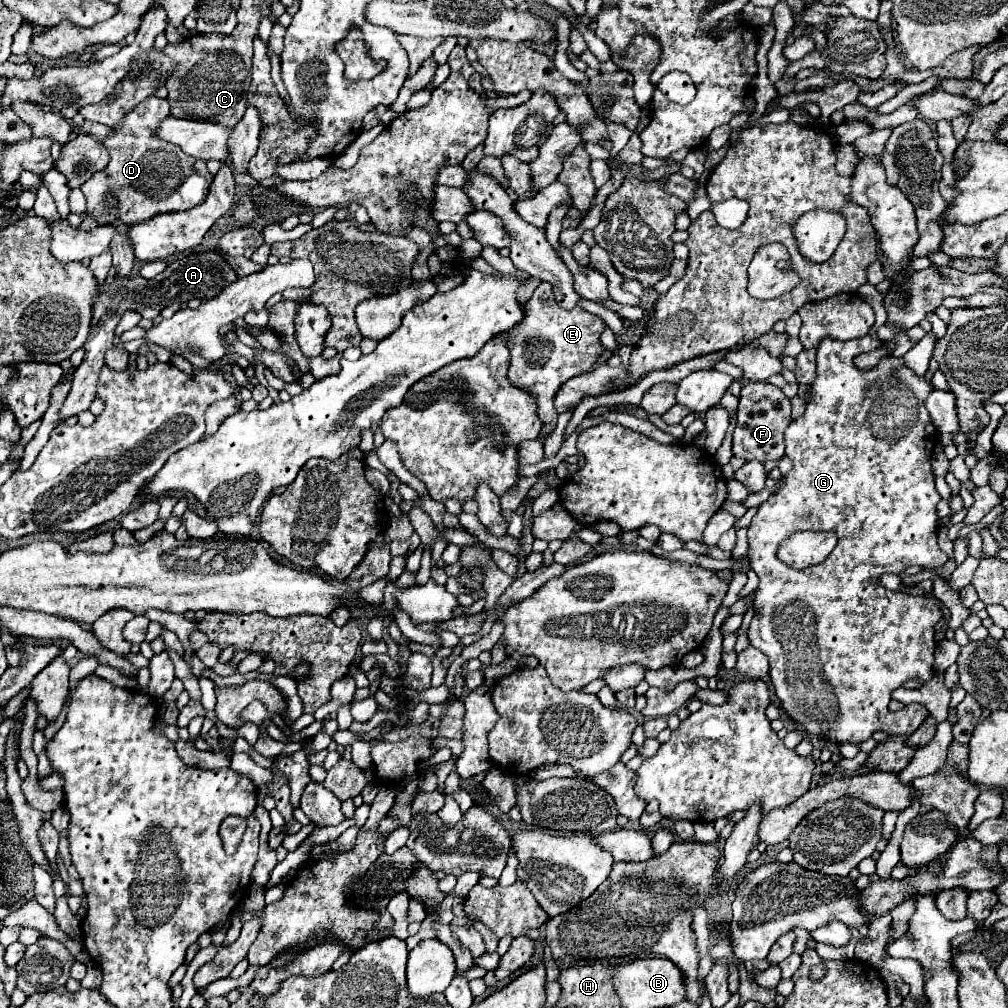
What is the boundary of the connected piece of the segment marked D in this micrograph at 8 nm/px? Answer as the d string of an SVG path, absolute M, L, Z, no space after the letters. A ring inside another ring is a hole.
M149 96L145 102L135 106L123 122L119 122L117 134L105 138L103 146L109 152L109 164L93 174L83 186L81 192L87 198L87 214L97 220L99 226L111 222L111 216L121 220L149 220L155 214L189 210L201 204L207 196L213 176L207 172L205 162L193 156L187 156L179 146L161 140L157 136L159 124L169 118L169 102L157 96ZM111 194L117 198L117 206L105 206L105 196Z

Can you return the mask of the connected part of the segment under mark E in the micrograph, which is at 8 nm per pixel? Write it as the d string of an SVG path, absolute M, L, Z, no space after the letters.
M541 282L537 286L537 290L533 292L531 300L525 304L525 310L529 310L529 314L525 314L525 322L521 322L521 326L513 326L513 330L509 330L509 350L511 350L511 366L509 366L509 380L513 386L517 388L525 388L529 394L533 394L539 402L539 414L547 412L551 414L551 422L545 424L557 424L557 410L553 406L555 394L557 390L573 376L577 374L585 374L589 370L593 370L599 362L599 356L605 352L605 346L601 344L599 336L605 330L605 322L581 308L573 308L573 310L563 310L561 306L557 306L555 302L555 294L553 294L553 286L549 282Z

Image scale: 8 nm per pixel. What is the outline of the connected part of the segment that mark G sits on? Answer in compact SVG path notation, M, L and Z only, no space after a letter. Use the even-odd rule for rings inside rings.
M865 336L865 338L855 338L849 342L841 342L841 340L833 340L833 338L825 338L821 340L821 346L817 348L817 378L813 382L813 398L807 404L807 410L801 418L797 418L789 430L785 432L785 454L793 460L793 468L787 472L785 480L785 488L779 490L775 496L771 496L767 502L763 502L759 506L759 512L755 514L751 526L749 526L749 556L751 556L751 568L757 572L759 576L759 586L755 590L755 618L751 620L751 626L747 630L749 642L761 650L767 658L769 658L769 676L771 682L775 686L775 694L781 700L781 706L785 710L785 714L789 716L793 726L803 726L803 730L811 736L819 736L825 740L835 740L837 744L861 744L865 740L869 740L875 732L885 732L889 736L911 736L921 724L923 720L929 716L929 710L923 704L909 704L899 712L889 712L889 694L897 688L901 688L907 680L915 678L921 684L927 684L933 678L933 662L935 662L935 624L943 618L943 602L935 598L933 592L925 592L919 596L907 594L907 592L893 592L887 590L879 584L879 576L881 574L901 574L911 566L921 566L923 570L929 570L933 576L939 576L937 570L945 566L947 562L947 554L939 548L937 544L937 504L941 500L939 492L935 490L935 482L933 482L933 470L931 470L931 456L933 456L933 448L935 442L939 440L939 434L935 430L935 426L931 424L929 412L925 410L925 398L931 390L931 386L927 384L925 378L915 376L905 364L903 358L893 358L887 356L883 358L875 368L871 370L861 370L853 364L853 358L861 352L871 352L879 346L881 342L877 338ZM867 384L875 384L879 388L879 392L875 392L873 396L865 396L863 388ZM793 530L833 530L839 538L837 546L833 548L833 552L827 556L827 560L823 560L821 564L797 570L787 566L785 562L777 560L775 552L779 548L779 544L793 534Z

